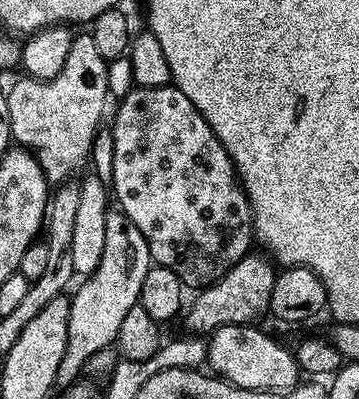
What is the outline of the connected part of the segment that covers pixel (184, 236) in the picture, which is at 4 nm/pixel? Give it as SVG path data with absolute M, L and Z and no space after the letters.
M162 85L156 89L134 87L118 102L117 107L119 110L115 113L115 125L113 124L110 128L114 141L113 175L109 185L113 190L114 200L115 197L119 200L118 208L135 224L137 231L141 231L141 235L145 235L145 243L149 243L151 259L156 266L173 271L180 283L188 290L200 291L217 283L239 260L252 252L251 245L253 246L255 232L255 216L251 214L251 204L247 198L247 192L243 190L243 182L239 180L239 174L235 172L235 164L232 163L231 156L225 151L221 139L215 137L215 132L211 130L209 123L201 115L201 111L197 111L197 107L193 107L193 103L189 103L189 99L181 90L171 85Z

